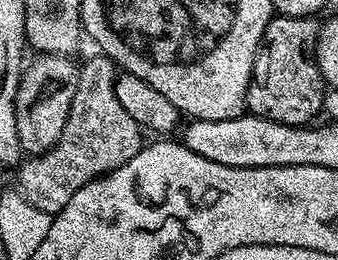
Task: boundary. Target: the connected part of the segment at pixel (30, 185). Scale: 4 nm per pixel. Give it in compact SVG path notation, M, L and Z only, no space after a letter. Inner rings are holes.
M105 55L97 56L79 68L76 95L70 104L62 138L46 153L27 156L26 162L17 166L17 188L32 207L40 207L40 211L51 215L60 212L80 187L124 167L124 163L139 153L144 144L143 130L136 119L120 107L120 99L116 99L114 62Z

